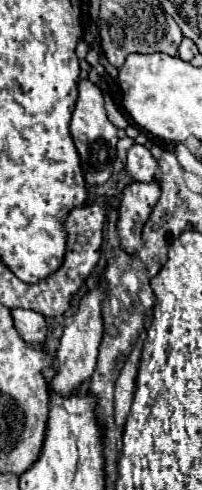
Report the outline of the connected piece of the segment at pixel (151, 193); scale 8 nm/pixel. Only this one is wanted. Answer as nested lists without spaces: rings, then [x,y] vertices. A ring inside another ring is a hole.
[[[131,184],[121,194],[121,206],[119,206],[119,222],[117,232],[121,238],[121,248],[127,254],[137,254],[143,246],[141,232],[145,222],[149,220],[149,214],[159,200],[159,184]]]

